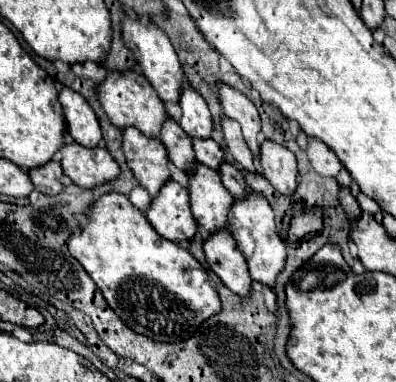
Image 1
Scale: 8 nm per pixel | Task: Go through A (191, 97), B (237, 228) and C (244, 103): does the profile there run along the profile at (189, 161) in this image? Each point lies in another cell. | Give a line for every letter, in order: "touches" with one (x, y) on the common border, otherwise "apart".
A: touches (184, 131)
B: apart
C: apart

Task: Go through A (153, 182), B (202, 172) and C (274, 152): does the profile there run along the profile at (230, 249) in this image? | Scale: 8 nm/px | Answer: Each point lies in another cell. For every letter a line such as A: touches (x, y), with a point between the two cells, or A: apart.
A: apart
B: touches (218, 230)
C: apart

